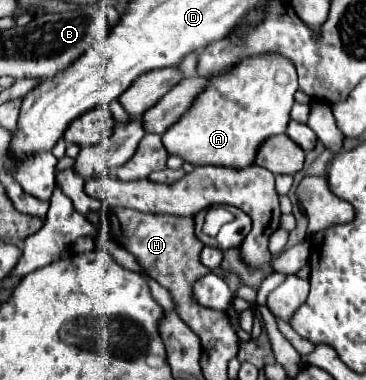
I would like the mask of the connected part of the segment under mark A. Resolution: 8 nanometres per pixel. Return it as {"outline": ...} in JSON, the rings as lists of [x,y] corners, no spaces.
{"outline":[[[275,55],[249,57],[247,61],[243,61],[237,67],[233,67],[229,73],[223,73],[223,75],[211,79],[209,87],[197,97],[197,101],[193,101],[191,109],[171,129],[167,129],[163,133],[161,141],[163,141],[163,145],[165,145],[165,149],[167,149],[169,155],[177,155],[177,157],[181,157],[183,161],[187,161],[191,165],[221,165],[221,167],[231,167],[231,169],[245,169],[245,167],[249,167],[249,165],[255,163],[255,155],[257,155],[257,151],[259,151],[259,147],[263,145],[265,139],[269,139],[273,135],[279,135],[279,133],[285,133],[287,123],[289,123],[289,111],[291,111],[291,107],[295,103],[295,99],[293,99],[295,91],[297,91],[297,73],[295,73],[295,67],[291,65],[291,61],[283,61],[283,57],[275,57]]]}

